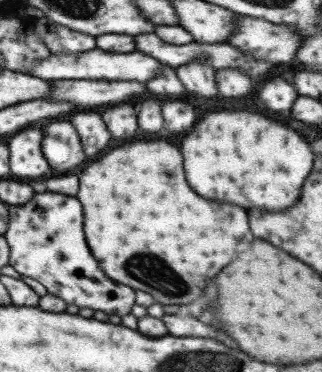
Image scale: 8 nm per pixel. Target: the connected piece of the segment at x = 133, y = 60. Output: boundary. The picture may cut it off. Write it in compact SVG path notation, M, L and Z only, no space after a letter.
M92 49L88 53L78 53L74 55L50 55L48 59L40 61L38 65L32 67L30 75L40 77L40 79L106 79L106 81L148 81L154 77L160 69L160 63L154 61L152 57L132 51L132 53L104 53L100 49Z

